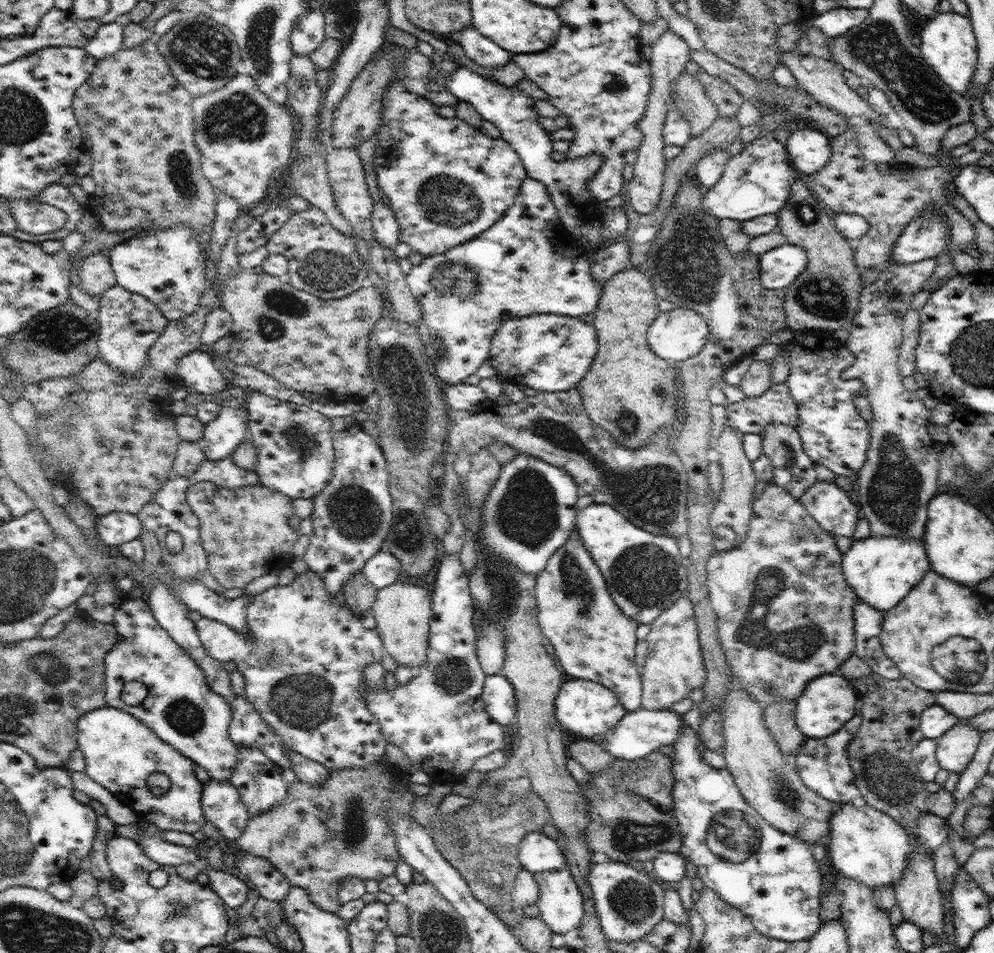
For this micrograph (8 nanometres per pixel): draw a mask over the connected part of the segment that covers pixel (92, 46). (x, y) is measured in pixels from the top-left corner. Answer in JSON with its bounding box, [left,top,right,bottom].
[84,21,123,59]

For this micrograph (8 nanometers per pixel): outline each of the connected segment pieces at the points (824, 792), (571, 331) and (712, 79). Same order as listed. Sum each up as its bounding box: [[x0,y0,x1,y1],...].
[[794,707,862,804],[489,314,597,392],[696,70,746,118]]

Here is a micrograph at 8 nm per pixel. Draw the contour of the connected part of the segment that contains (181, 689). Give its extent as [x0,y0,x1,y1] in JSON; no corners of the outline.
[104,592,237,780]

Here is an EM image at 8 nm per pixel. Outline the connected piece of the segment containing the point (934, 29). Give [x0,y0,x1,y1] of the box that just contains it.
[918,11,978,96]

